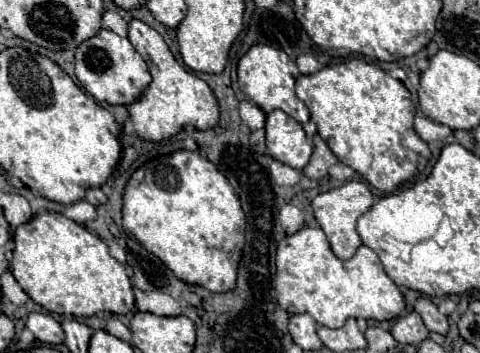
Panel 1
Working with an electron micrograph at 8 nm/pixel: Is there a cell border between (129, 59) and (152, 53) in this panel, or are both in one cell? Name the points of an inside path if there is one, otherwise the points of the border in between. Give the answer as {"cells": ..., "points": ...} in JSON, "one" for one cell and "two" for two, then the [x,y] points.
{"cells":"two","points":[[127,37],[136,49],[136,52],[142,56],[144,62],[148,65],[152,77],[152,81],[146,86],[141,97]]}

